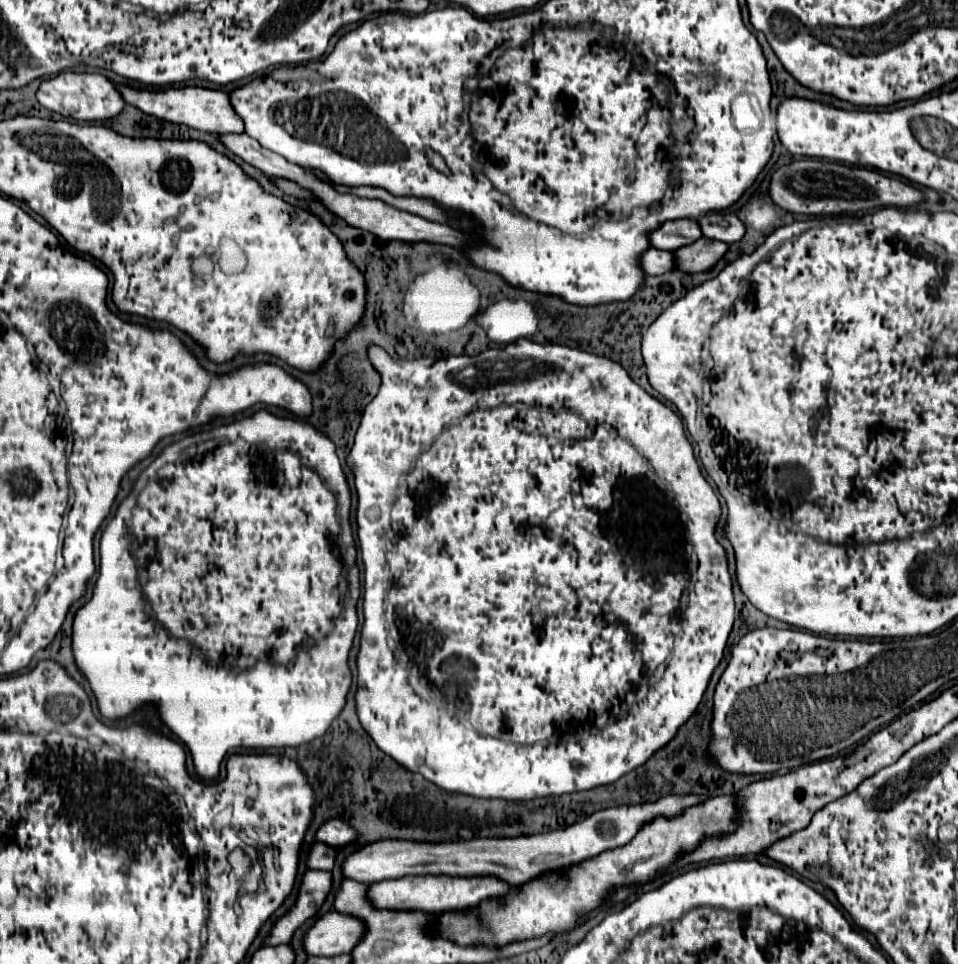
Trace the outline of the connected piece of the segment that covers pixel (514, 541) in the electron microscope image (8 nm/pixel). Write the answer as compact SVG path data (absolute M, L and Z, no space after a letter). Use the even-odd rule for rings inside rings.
M521 339L507 347L487 349L475 357L447 357L435 361L431 367L425 359L393 359L375 345L369 351L373 367L381 375L381 389L365 407L353 449L347 457L347 465L355 477L357 541L365 565L365 621L355 659L355 707L363 729L395 763L423 775L449 793L481 799L531 801L615 783L665 747L677 735L679 727L697 711L709 679L723 659L735 623L727 553L715 537L721 505L713 487L701 473L681 419L665 403L641 389L619 363L565 345L539 345ZM385 599L391 599L389 613L393 611L393 627L397 629L395 649L389 645L389 633L385 629ZM663 663L667 665L661 679L655 685L647 685L645 677Z

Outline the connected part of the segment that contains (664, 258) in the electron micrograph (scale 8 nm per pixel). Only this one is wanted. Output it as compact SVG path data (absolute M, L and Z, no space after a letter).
M651 247L643 255L643 269L647 275L661 275L675 271L675 251L663 251Z

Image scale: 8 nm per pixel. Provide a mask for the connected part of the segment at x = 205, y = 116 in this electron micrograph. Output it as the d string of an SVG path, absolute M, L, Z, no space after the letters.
M117 85L121 95L125 95L125 103L139 107L141 111L155 115L159 119L187 125L199 131L215 133L215 135L227 135L227 133L243 133L243 121L235 113L229 93L221 89L207 89L207 87L169 87L161 91L147 91L147 89L131 89L127 85Z

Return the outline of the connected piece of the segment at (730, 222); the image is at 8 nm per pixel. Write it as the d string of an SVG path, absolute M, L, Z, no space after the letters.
M711 213L699 217L699 225L707 239L737 243L745 235L745 223L733 213Z

